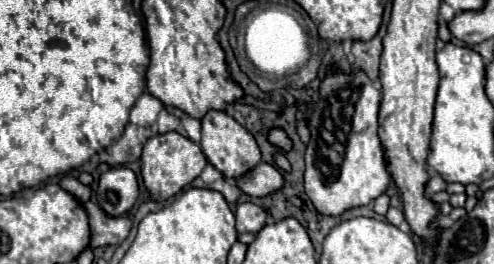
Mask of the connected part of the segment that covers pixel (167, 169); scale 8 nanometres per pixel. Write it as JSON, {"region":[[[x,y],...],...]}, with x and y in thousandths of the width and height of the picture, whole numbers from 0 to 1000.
{"region":[[[360,500],[320,508],[304,523],[291,545],[287,598],[283,598],[283,659],[296,720],[304,727],[304,758],[312,765],[336,765],[348,742],[356,742],[393,674],[401,674],[413,636],[417,636],[417,598],[405,568],[405,545],[385,538],[377,515],[364,515]]]}

